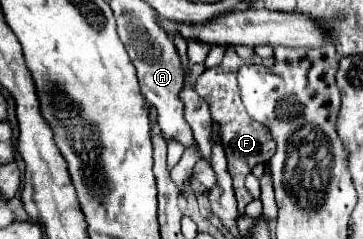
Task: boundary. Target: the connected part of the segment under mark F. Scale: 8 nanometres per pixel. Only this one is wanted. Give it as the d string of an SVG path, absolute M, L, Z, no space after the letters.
M227 49L221 65L213 67L213 69L207 69L199 79L197 79L197 85L195 85L195 91L209 103L209 109L211 109L211 117L215 119L215 123L219 125L219 133L221 133L221 141L223 141L223 147L225 147L225 155L227 155L227 161L229 161L229 173L233 177L233 189L235 189L235 197L237 197L237 209L239 213L245 211L247 203L253 201L251 193L245 189L243 181L245 177L251 173L251 169L259 163L269 163L273 153L275 153L275 141L271 137L271 133L267 131L265 125L259 125L257 121L253 121L241 99L239 99L239 89L237 89L237 69L243 65L243 59L233 51L233 49Z

